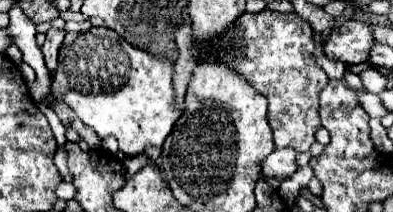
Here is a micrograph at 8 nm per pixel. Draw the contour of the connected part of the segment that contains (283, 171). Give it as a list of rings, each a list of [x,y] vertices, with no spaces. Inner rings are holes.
[[[288,148],[274,150],[262,164],[262,176],[272,176],[278,180],[290,178],[296,170],[298,170],[296,152],[292,152],[292,148],[290,150]]]

